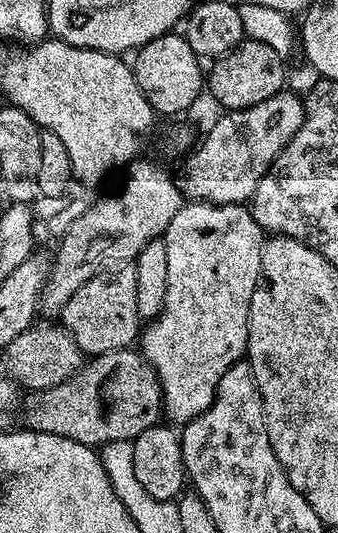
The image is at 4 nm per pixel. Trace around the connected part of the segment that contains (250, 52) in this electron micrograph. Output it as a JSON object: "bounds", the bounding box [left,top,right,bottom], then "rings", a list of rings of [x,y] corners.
{"bounds":[207,38,286,112],"rings":[[[246,38],[225,56],[212,61],[213,69],[207,72],[208,95],[210,92],[222,104],[222,109],[231,112],[247,106],[259,106],[259,102],[267,102],[267,98],[286,87],[285,63],[278,52],[271,50],[271,46],[263,46],[263,42]]]}

